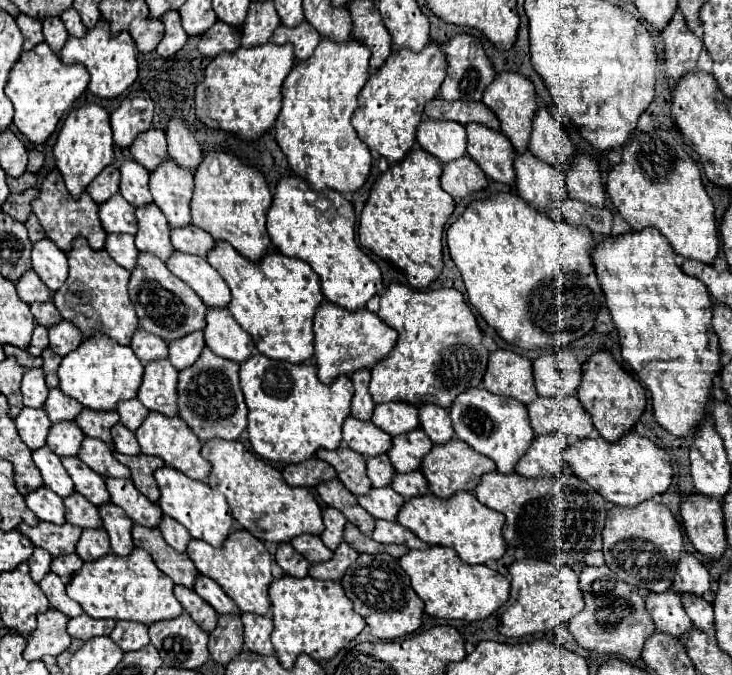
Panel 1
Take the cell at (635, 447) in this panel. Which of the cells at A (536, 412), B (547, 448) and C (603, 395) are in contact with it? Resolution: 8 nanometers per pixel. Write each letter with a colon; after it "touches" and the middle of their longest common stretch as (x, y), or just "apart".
A: touches (581, 439)
B: touches (565, 460)
C: touches (617, 440)

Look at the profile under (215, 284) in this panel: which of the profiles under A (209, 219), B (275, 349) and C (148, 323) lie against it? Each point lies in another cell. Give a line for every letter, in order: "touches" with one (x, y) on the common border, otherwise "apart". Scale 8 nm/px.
A: apart
B: touches (222, 280)
C: touches (186, 284)

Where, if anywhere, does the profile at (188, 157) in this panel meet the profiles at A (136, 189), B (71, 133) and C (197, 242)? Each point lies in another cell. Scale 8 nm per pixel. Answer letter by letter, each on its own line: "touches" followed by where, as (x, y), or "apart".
A: apart
B: apart
C: apart

